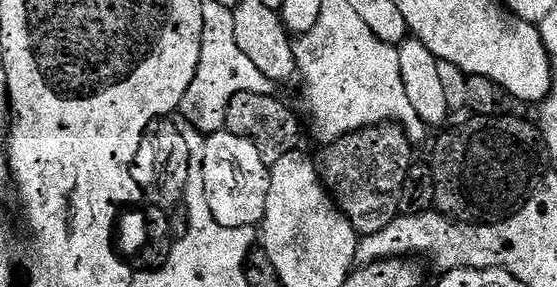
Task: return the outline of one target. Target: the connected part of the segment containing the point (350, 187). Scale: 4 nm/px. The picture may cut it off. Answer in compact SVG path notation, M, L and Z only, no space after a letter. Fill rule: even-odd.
M395 125L365 127L362 131L354 131L352 135L342 135L337 142L326 144L322 150L317 155L319 177L339 210L350 219L355 234L362 237L385 229L400 214L399 198L403 193L405 195L405 188L409 183L413 144L408 139L407 132Z

